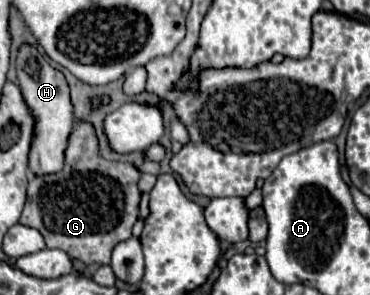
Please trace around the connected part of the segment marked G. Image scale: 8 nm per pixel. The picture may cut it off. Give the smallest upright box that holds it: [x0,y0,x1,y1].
[19,119,141,265]

